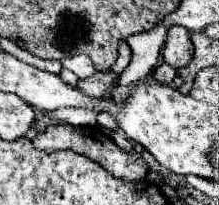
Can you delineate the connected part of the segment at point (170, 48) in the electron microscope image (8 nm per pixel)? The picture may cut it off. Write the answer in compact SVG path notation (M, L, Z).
M171 26L167 32L163 60L173 68L183 68L193 58L193 44L189 40L189 32L183 26Z

